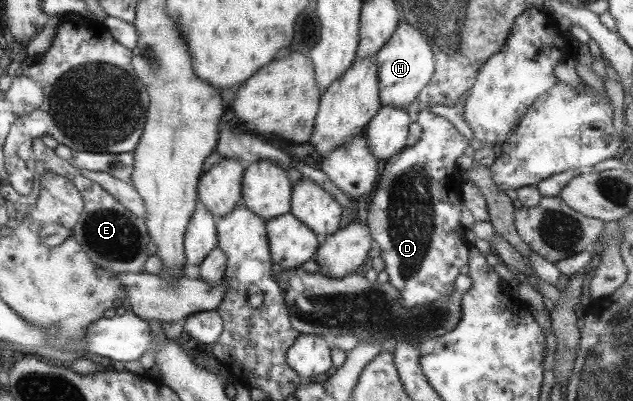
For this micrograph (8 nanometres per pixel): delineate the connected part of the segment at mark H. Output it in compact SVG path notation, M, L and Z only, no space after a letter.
M400 21L391 34L390 40L382 45L374 55L381 105L405 107L418 95L418 91L428 83L434 72L433 55L428 43L416 29Z

